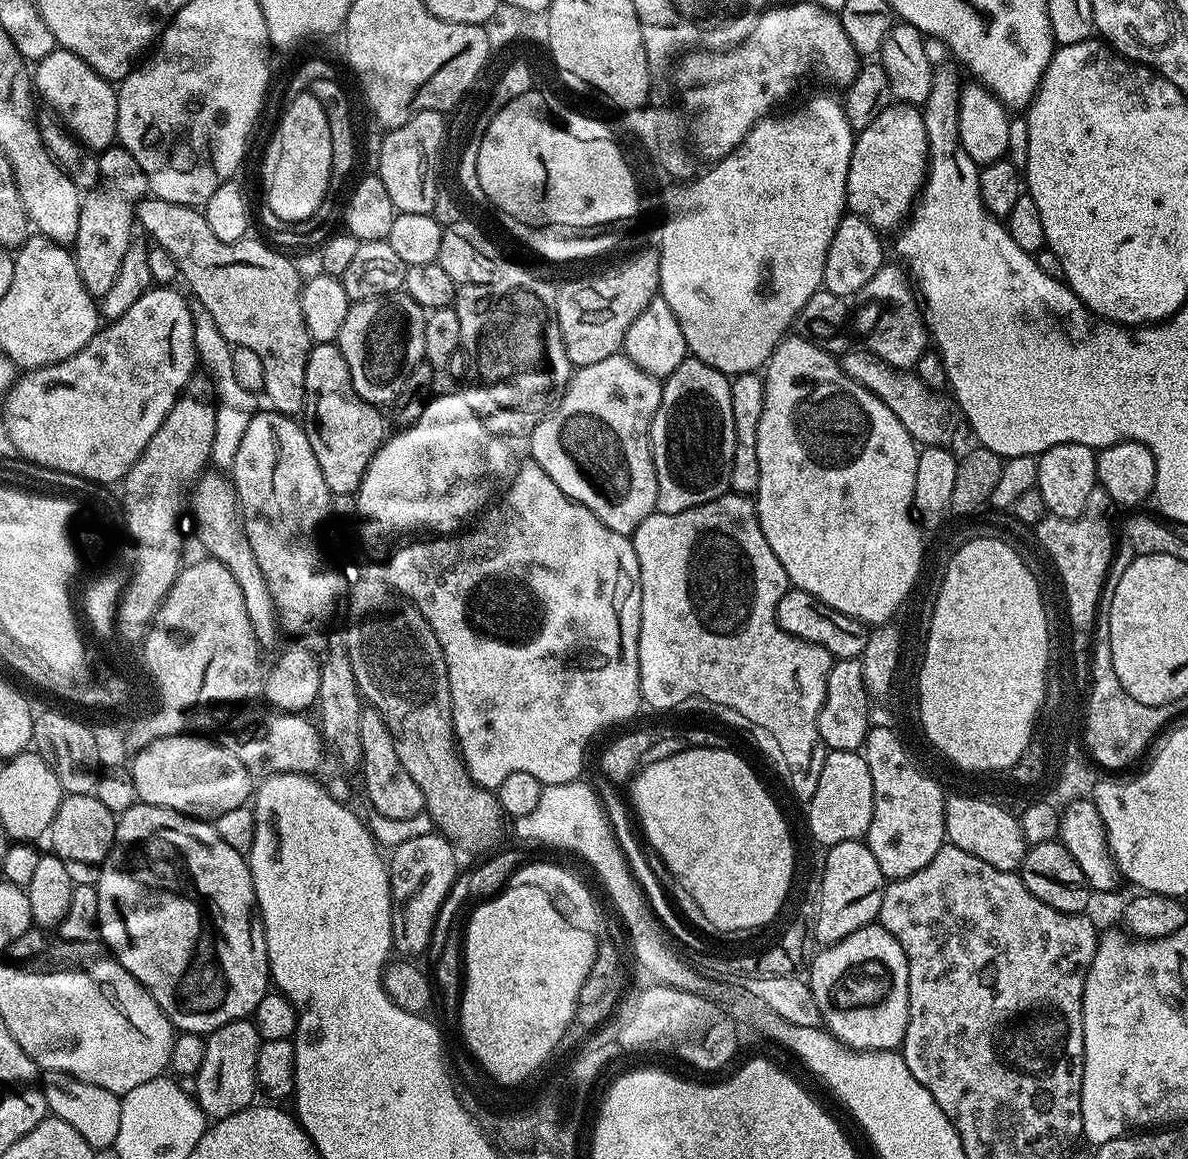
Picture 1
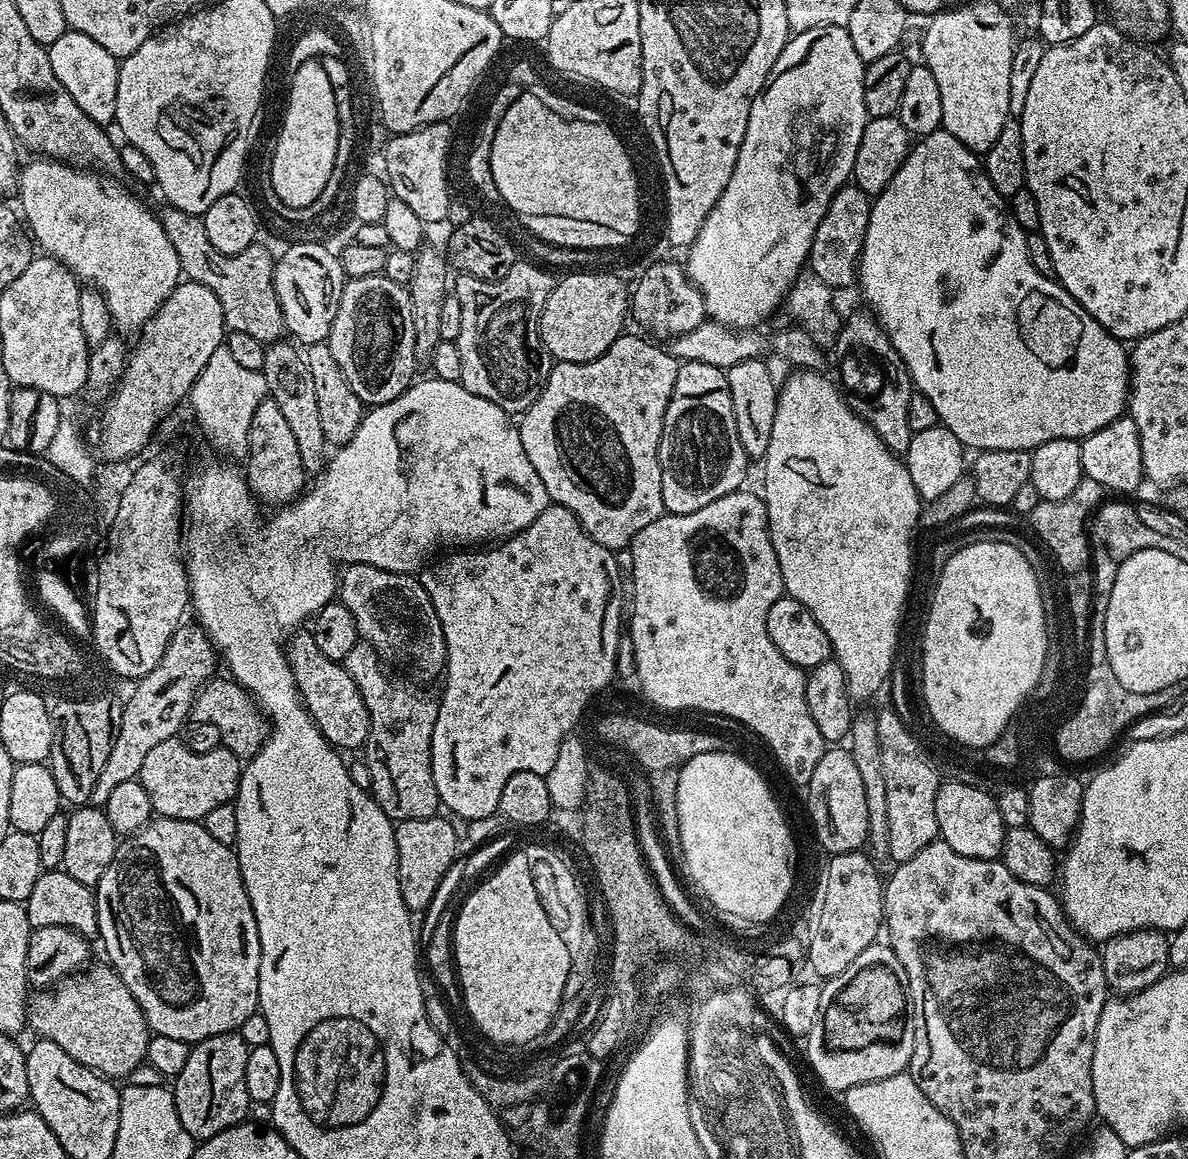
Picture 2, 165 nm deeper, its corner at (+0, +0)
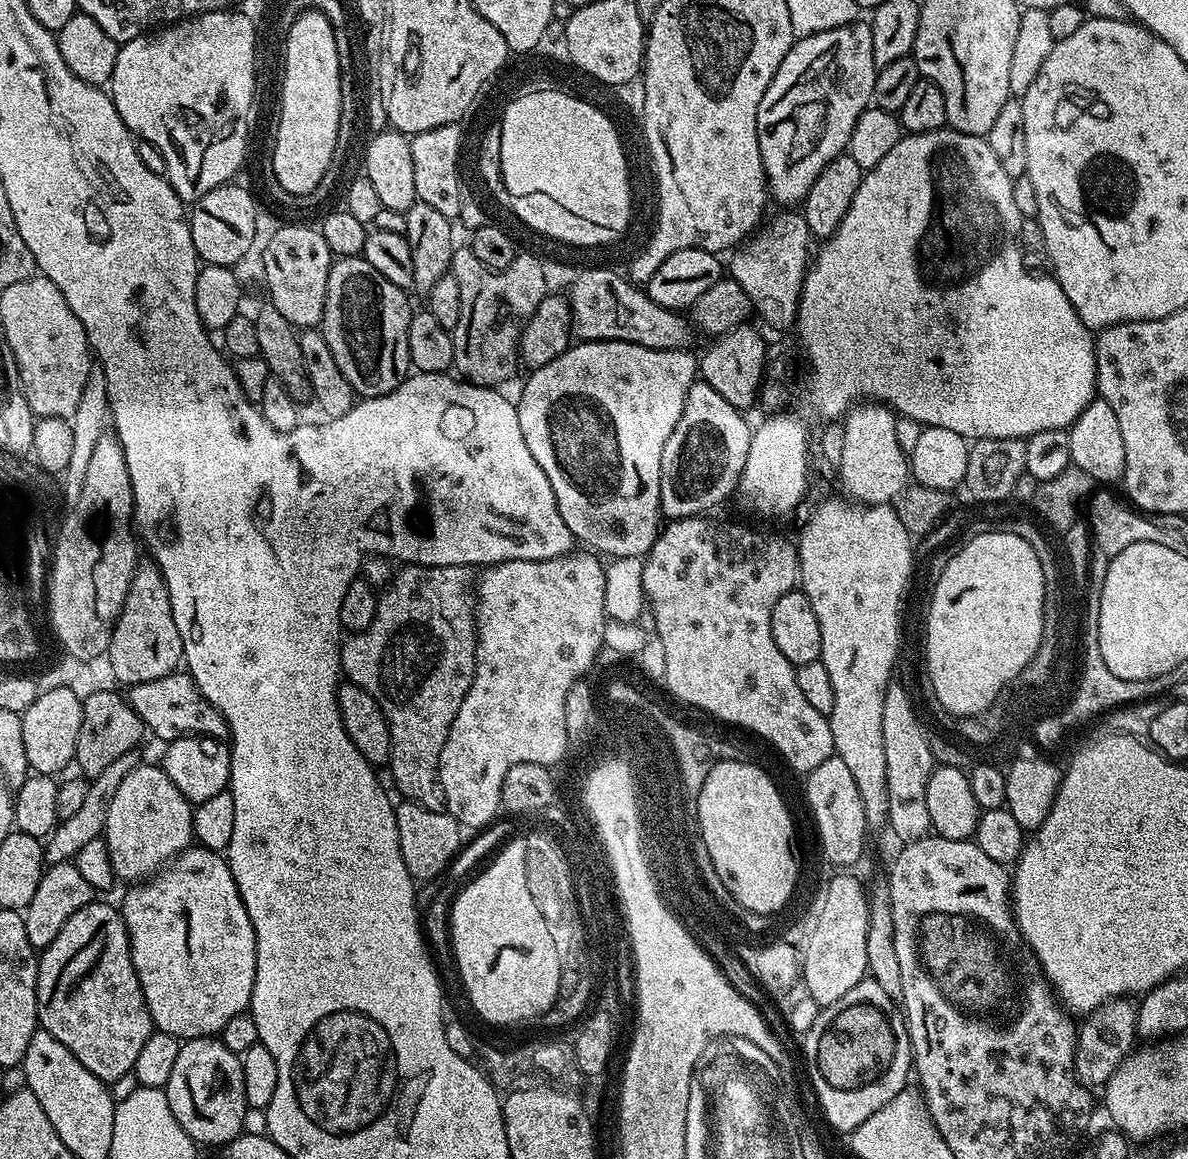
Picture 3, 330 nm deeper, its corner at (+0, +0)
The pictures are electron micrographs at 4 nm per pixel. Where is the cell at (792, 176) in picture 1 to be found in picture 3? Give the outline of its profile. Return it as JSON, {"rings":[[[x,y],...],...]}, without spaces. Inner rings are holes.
{"rings":[[[853,23],[847,28],[835,28],[834,30],[826,30],[819,32],[813,36],[799,37],[793,43],[792,49],[786,54],[786,58],[782,58],[782,66],[778,66],[778,70],[774,74],[774,78],[770,82],[770,86],[766,86],[766,94],[762,94],[762,102],[758,106],[756,114],[756,137],[758,138],[758,146],[760,147],[760,160],[764,163],[764,174],[766,177],[767,187],[770,189],[770,196],[777,200],[780,206],[792,206],[795,202],[803,201],[807,196],[810,186],[814,186],[814,182],[818,178],[818,174],[822,174],[825,166],[833,160],[835,156],[841,155],[847,149],[854,126],[858,122],[858,118],[864,113],[865,108],[869,107],[872,91],[874,90],[874,82],[876,81],[876,73],[878,65],[874,62],[874,50],[872,49],[872,30],[867,23]]]}

